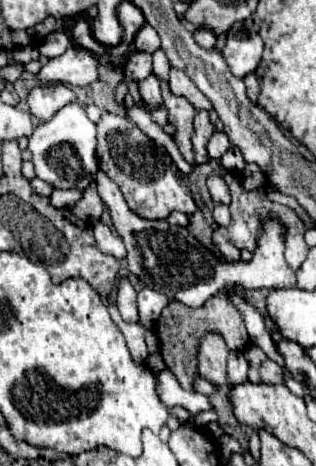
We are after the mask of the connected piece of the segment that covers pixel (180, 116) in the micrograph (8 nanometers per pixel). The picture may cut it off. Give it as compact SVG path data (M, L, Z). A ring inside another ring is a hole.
M160 80L160 88L162 88L162 98L164 98L164 108L168 110L168 122L176 128L176 132L172 134L174 144L178 146L182 156L190 164L194 164L190 136L192 136L192 120L196 116L196 108L186 98L180 98L180 96L172 94L168 82Z

